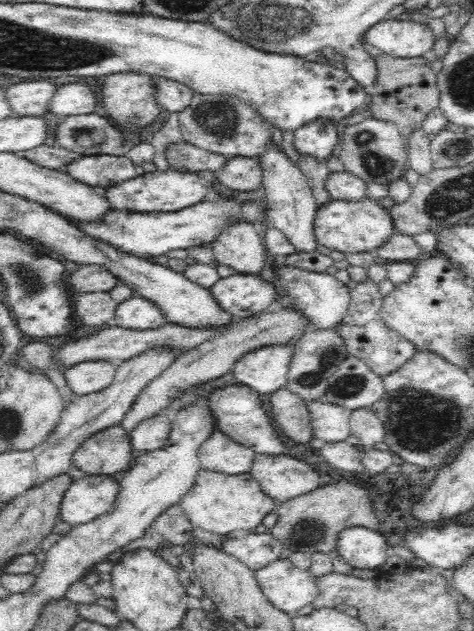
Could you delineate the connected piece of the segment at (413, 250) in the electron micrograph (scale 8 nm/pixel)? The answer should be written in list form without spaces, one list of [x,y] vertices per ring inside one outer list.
[[[394,233],[384,245],[376,247],[374,254],[378,262],[417,262],[423,252],[411,235]]]

